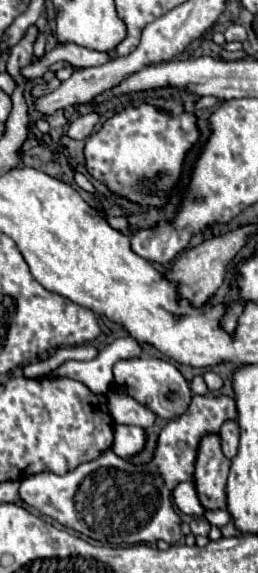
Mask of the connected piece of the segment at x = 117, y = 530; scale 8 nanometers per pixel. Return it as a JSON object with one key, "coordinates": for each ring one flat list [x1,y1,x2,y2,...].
{"coordinates":[[192,396,192,404,190,404,190,412,174,418,168,422,168,426,162,430,160,438,158,438,158,450,152,462,142,464,142,466,134,466,130,462,124,462,122,458,118,458,112,450,104,452,98,460,94,462,86,462,80,464,74,472,68,472,64,476,58,474,50,474,50,472,42,472,42,474,34,474,26,480,22,480,20,484,20,498,28,504,34,506,38,512,58,520,62,526,72,528,84,536,90,536,98,542,110,542,110,544,154,544,156,540,164,540,168,544,176,544,180,540,180,516,174,512,172,504,170,504,170,496,172,490,178,482,184,480,192,480,194,474,194,460,196,460,196,448,198,442,204,434,212,434,218,432,220,426,226,420,236,418,236,404,232,398,226,396]]}

